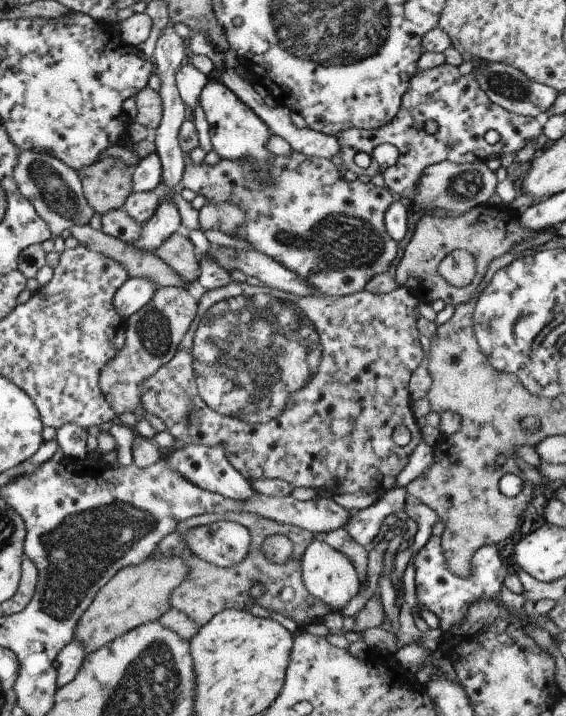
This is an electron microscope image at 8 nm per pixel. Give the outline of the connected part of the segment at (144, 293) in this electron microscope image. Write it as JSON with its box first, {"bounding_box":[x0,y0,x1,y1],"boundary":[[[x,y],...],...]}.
{"bounding_box":[113,278,158,322],"boundary":[[[129,278],[128,282],[117,291],[116,298],[113,299],[117,311],[121,313],[125,322],[144,304],[150,302],[150,298],[154,296],[158,287],[156,282],[152,282],[148,278]]]}

